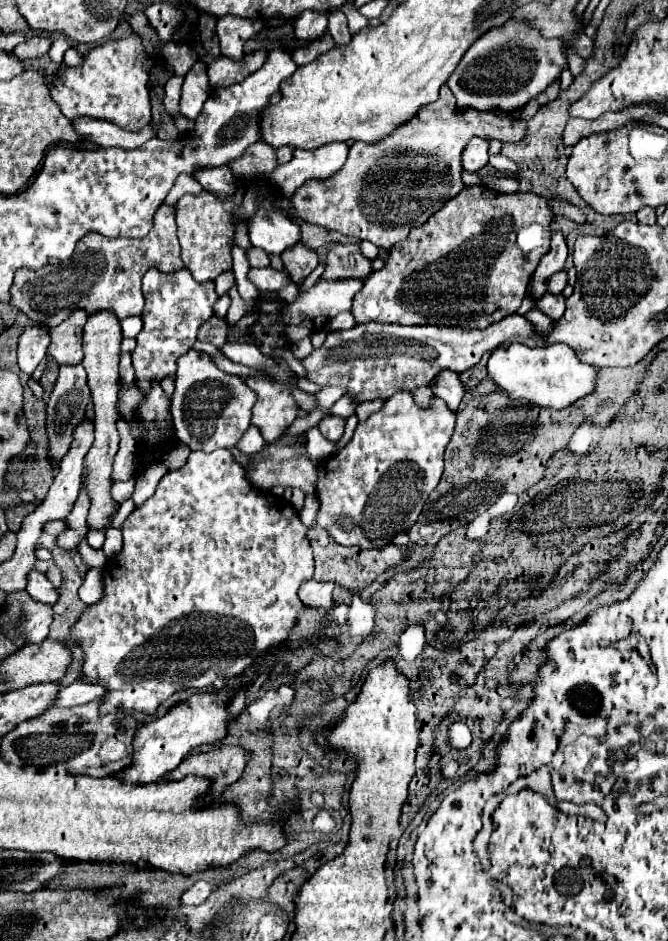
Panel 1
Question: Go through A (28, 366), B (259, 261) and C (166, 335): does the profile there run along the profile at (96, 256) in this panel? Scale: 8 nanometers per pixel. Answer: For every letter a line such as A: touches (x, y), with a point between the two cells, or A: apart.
A: touches (42, 323)
B: apart
C: touches (145, 274)

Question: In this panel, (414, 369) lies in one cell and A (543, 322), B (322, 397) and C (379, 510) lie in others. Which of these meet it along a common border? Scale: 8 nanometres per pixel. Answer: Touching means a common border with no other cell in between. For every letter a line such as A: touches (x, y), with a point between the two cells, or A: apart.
A: touches (532, 324)
B: touches (336, 386)
C: touches (398, 391)

